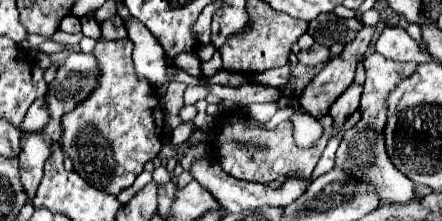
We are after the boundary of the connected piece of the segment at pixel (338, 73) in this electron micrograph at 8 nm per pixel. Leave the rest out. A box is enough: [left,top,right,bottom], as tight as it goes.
[299,27,373,117]

